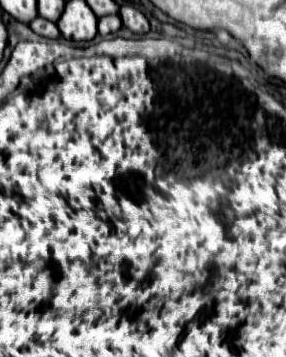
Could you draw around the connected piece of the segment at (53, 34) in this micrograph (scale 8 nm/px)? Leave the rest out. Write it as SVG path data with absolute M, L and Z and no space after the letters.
M43 17L33 19L33 21L29 23L29 27L31 27L37 35L47 37L47 39L59 39L59 37L61 37L61 33L59 33L57 25L55 25L55 23L51 23L51 21L47 21L47 19L43 19Z

